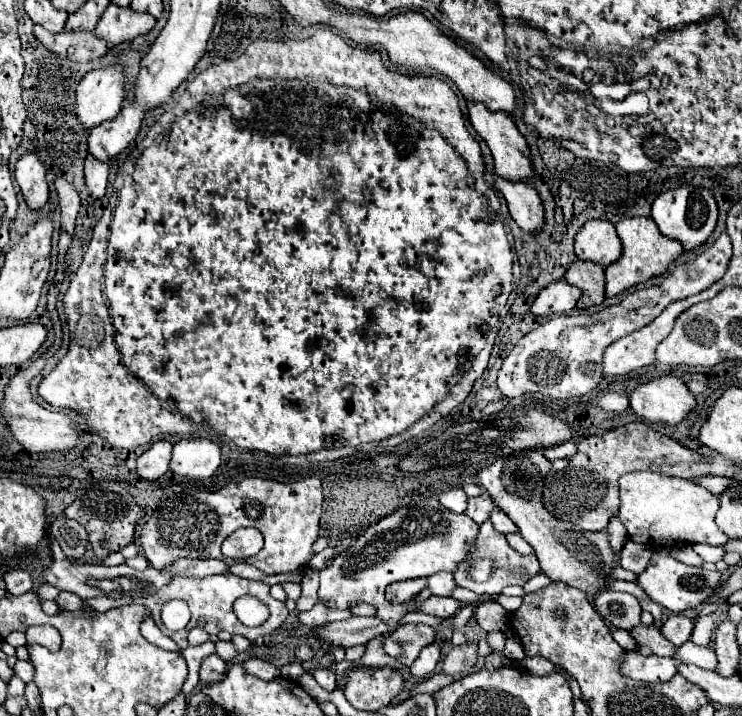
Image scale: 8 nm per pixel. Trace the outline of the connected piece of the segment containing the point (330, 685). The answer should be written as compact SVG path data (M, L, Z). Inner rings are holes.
M318 668L318 670L314 670L314 674L312 674L314 678L316 678L316 682L324 688L324 690L328 690L328 692L332 692L334 688L336 688L336 676L334 676L334 672L332 670L326 670L326 668Z

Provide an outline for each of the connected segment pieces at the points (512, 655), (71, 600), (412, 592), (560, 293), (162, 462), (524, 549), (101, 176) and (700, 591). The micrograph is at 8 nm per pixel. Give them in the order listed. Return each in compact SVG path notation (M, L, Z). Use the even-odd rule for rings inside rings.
M508 638L508 640L506 640L504 656L510 658L510 660L522 660L522 658L526 658L526 654L524 654L524 650L522 650L522 644L520 644L518 640L514 640L514 638Z
M60 592L56 596L56 604L60 606L60 610L84 610L82 600L76 594L70 594L70 592Z
M416 578L416 580L406 580L394 582L394 586L386 588L386 600L388 602L410 602L414 596L418 596L427 587L427 578Z
M558 280L546 286L542 294L538 294L534 304L530 306L530 312L534 316L552 316L552 314L570 312L580 300L580 294L582 292L576 286L570 286L566 280Z
M160 440L154 442L140 458L138 458L138 468L136 472L140 474L140 478L144 480L158 480L166 474L168 464L170 464L170 454L172 454L172 442Z
M506 534L506 540L508 540L508 544L510 544L514 550L518 550L520 554L532 554L532 552L534 552L532 546L528 546L520 534Z
M86 156L86 166L84 166L84 180L88 186L88 192L92 198L100 200L106 194L106 182L108 182L108 164L98 162L96 158Z
M652 552L648 568L638 576L638 584L644 588L644 592L660 606L668 608L674 614L682 614L686 610L692 610L706 602L720 586L722 586L722 574L718 570L706 570L700 566L686 566L678 560L674 560L666 552Z

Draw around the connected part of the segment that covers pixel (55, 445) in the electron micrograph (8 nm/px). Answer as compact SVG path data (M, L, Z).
M56 332L52 346L48 348L46 354L42 354L36 362L32 362L26 370L18 372L16 376L10 378L8 386L4 388L4 402L2 402L2 416L14 436L14 440L28 452L50 452L50 450L66 450L66 448L74 448L80 440L80 434L76 432L76 424L70 420L70 416L66 416L64 412L54 412L54 410L46 410L42 408L30 394L30 380L32 376L40 374L44 368L44 360L48 356L52 356L62 344L62 332Z

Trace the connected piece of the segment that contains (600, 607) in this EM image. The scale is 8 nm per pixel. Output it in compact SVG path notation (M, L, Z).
M602 592L594 602L596 612L614 628L632 630L640 626L640 602L626 592Z

